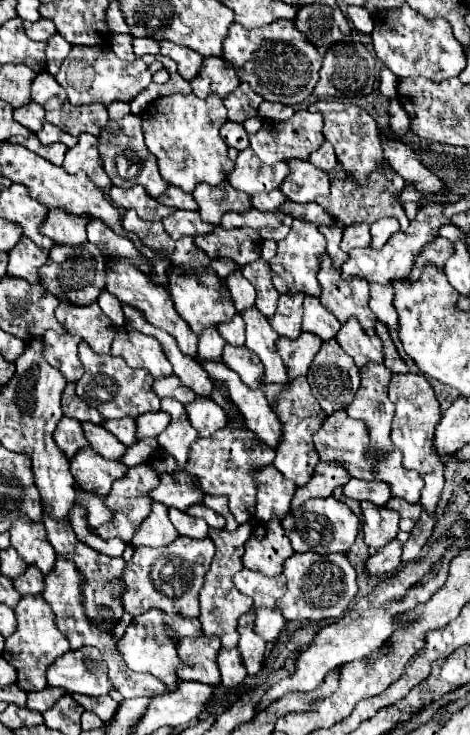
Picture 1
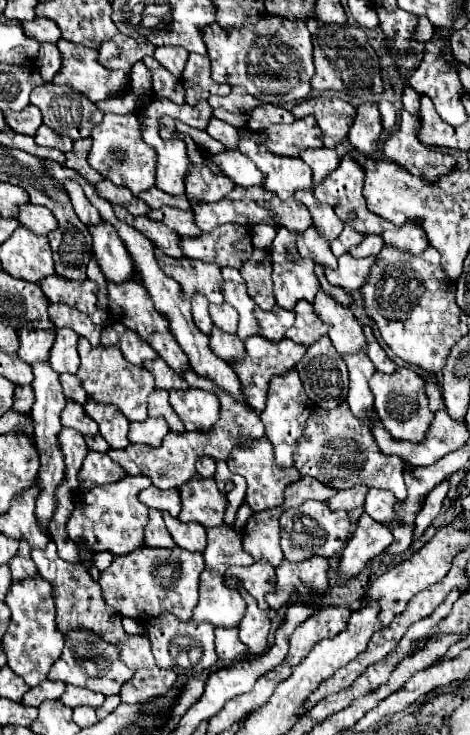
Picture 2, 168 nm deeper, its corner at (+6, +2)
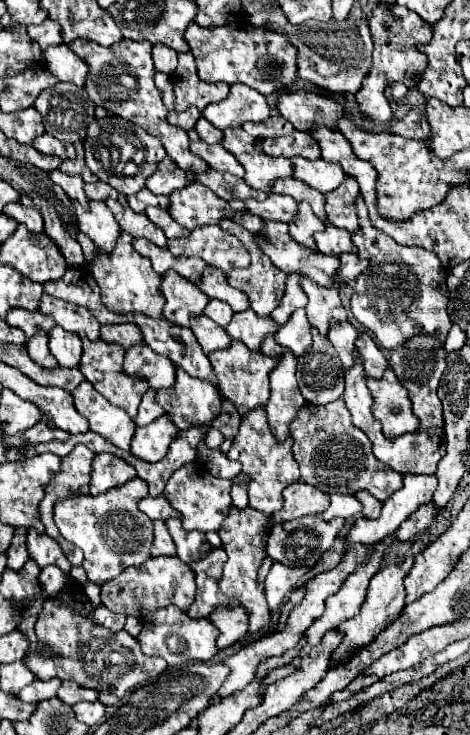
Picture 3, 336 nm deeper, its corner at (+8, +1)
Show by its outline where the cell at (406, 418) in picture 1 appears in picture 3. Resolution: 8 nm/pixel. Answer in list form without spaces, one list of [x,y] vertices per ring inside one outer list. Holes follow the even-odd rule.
[[[390,368],[378,380],[368,378],[368,388],[374,396],[374,418],[380,418],[386,436],[394,438],[418,430],[418,418],[412,412],[410,396]]]

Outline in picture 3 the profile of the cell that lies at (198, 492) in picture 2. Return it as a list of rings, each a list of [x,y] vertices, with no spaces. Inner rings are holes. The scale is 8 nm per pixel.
[[[186,464],[178,468],[170,480],[166,482],[164,496],[182,514],[182,526],[186,530],[200,530],[200,532],[210,532],[218,530],[222,520],[226,518],[226,512],[230,512],[232,500],[230,500],[230,480],[218,480],[202,464]]]

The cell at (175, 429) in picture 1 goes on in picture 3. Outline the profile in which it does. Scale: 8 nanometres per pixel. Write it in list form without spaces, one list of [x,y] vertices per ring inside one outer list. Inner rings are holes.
[[[148,390],[144,396],[142,396],[142,404],[140,404],[140,412],[136,416],[136,426],[146,426],[150,424],[152,420],[156,420],[158,416],[164,414],[164,408],[156,402],[156,390]]]

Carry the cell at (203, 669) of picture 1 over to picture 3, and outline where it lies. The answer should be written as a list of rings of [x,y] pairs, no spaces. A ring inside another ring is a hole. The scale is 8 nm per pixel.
[[[166,606],[150,612],[150,616],[144,618],[138,642],[146,656],[160,656],[168,662],[168,666],[180,666],[184,662],[210,662],[218,652],[216,638],[218,628],[214,628],[210,620],[192,620],[186,612]]]

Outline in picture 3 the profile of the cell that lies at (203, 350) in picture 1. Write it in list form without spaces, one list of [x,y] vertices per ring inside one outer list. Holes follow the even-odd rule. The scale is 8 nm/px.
[[[166,272],[162,280],[162,294],[166,298],[164,316],[174,324],[190,326],[190,316],[202,314],[208,304],[208,296],[184,276]]]

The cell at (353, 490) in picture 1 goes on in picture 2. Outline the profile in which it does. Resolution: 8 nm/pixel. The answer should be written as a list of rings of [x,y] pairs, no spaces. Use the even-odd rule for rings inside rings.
[[[360,485],[360,487],[352,487],[352,489],[346,489],[346,491],[338,491],[330,501],[328,501],[328,507],[332,511],[352,511],[356,507],[362,507],[364,505],[364,497],[366,497],[366,491],[368,487]]]

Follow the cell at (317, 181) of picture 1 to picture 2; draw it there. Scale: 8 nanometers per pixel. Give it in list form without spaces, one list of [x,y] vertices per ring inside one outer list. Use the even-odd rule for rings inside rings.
[[[248,129],[240,131],[238,151],[252,159],[262,171],[262,187],[270,193],[276,193],[280,199],[290,199],[294,191],[312,187],[312,169],[302,159],[270,153],[262,143],[258,143],[256,133]]]

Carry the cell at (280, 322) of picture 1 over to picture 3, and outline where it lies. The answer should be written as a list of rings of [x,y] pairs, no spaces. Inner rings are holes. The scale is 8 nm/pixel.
[[[248,308],[240,314],[234,314],[232,322],[226,326],[226,332],[234,340],[240,340],[248,348],[254,348],[254,350],[260,350],[262,340],[270,334],[276,334],[278,330],[280,330],[280,326],[274,324],[274,320],[270,316],[262,318],[252,308]]]

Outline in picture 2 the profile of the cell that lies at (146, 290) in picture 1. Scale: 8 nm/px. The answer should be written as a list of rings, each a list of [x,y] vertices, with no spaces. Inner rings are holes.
[[[100,221],[98,225],[88,225],[90,235],[94,239],[94,255],[104,271],[104,277],[114,283],[124,283],[132,279],[132,259],[116,235],[116,229],[108,221]]]

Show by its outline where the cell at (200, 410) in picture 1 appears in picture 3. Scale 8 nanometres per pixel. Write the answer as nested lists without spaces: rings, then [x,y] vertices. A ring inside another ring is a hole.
[[[176,370],[176,384],[172,388],[158,390],[156,402],[180,430],[188,430],[190,426],[208,424],[214,420],[220,414],[222,398],[210,382]]]

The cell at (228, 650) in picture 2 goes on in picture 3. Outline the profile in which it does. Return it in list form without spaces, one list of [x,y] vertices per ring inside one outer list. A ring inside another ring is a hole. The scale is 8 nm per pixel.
[[[230,606],[230,608],[218,608],[210,616],[210,622],[220,630],[218,636],[218,648],[226,650],[240,642],[246,636],[248,628],[248,612],[242,606]]]

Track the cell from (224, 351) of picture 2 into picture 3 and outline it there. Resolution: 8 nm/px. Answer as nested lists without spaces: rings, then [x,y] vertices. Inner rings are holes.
[[[204,314],[192,316],[192,318],[194,318],[194,320],[192,320],[190,328],[192,328],[192,332],[194,332],[198,344],[202,346],[202,350],[204,350],[206,354],[230,346],[232,340],[230,340],[228,332],[226,332],[222,326],[218,326],[214,320],[206,318]]]

